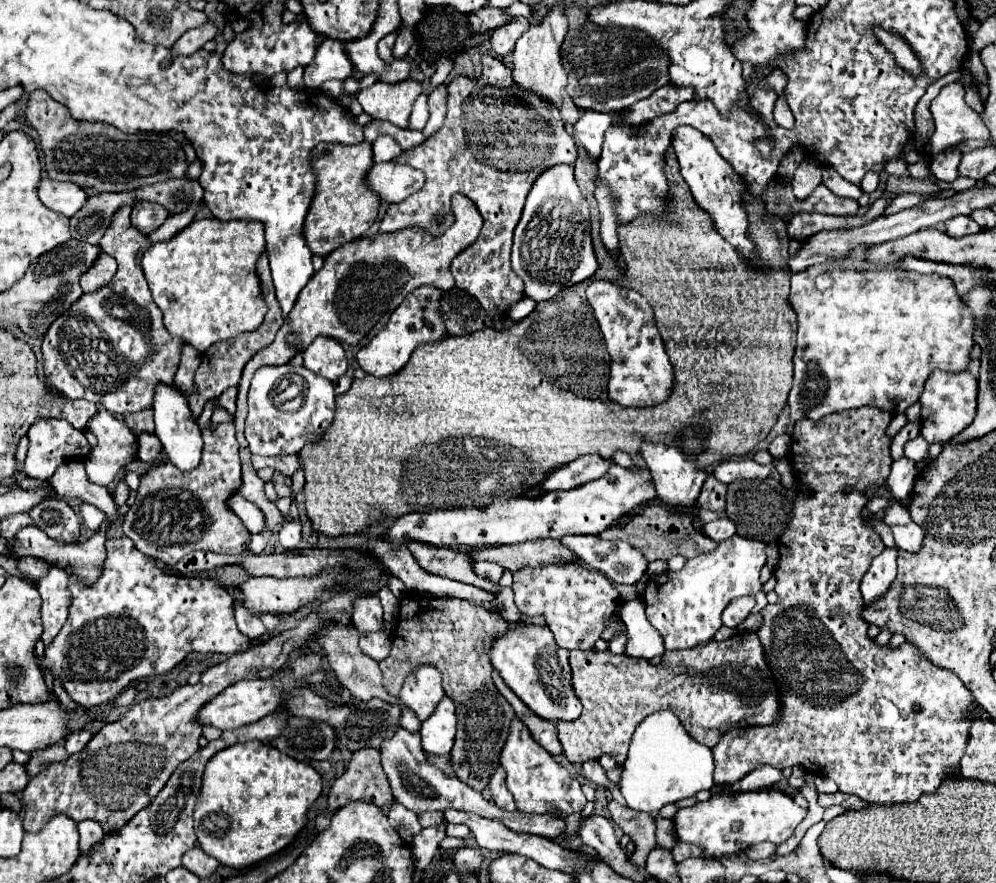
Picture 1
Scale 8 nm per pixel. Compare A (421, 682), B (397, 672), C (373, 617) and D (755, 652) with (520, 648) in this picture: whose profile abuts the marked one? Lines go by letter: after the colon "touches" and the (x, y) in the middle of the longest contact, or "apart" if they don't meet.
A: apart
B: touches (490, 646)
C: apart
D: touches (573, 692)

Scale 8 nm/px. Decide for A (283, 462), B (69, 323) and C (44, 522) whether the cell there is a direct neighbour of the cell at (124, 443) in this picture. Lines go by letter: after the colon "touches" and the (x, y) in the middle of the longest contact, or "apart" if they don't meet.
A: apart
B: touches (107, 410)
C: apart

